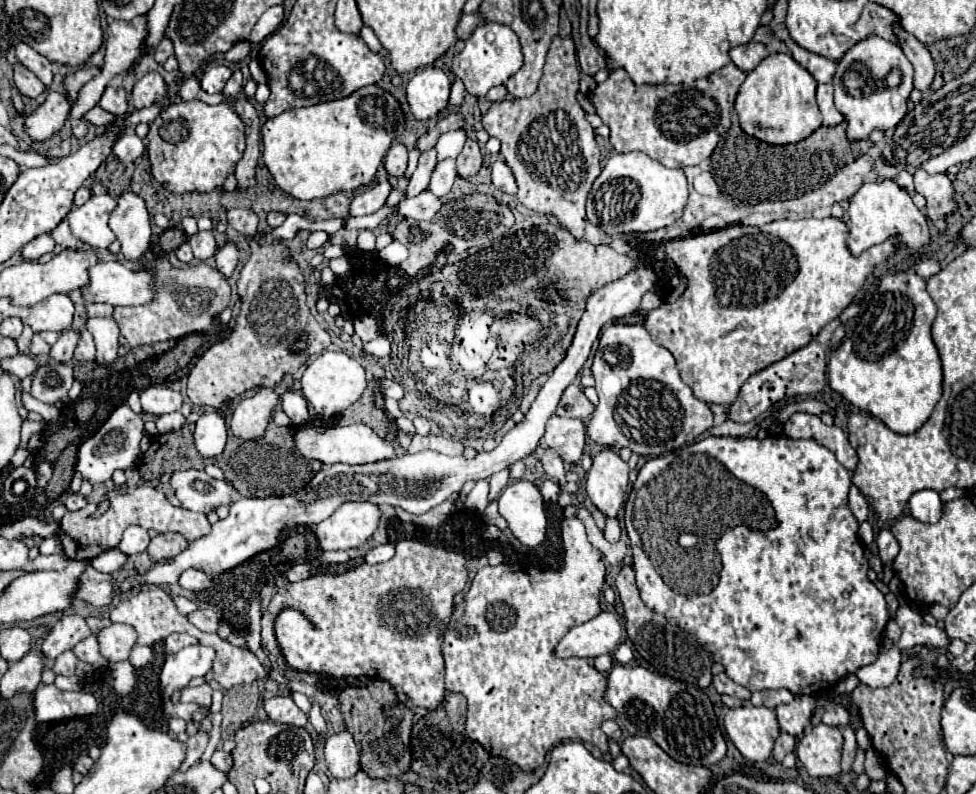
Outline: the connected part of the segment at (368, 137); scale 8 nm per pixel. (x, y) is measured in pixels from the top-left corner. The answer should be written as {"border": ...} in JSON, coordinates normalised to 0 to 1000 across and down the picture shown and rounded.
{"border":[[[375,108],[350,126],[301,136],[275,149],[268,159],[268,202],[291,242],[305,252],[332,249],[379,232],[395,189],[412,164],[414,144],[404,121],[387,108]]]}

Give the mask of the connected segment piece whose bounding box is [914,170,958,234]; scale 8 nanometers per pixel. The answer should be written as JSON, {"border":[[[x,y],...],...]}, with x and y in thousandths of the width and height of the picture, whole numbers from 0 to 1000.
{"border":[[[947,214],[936,217],[939,242],[949,249],[949,272],[957,280],[963,295],[969,295],[969,275],[982,267],[982,254],[977,247],[977,234],[969,219],[951,222]]]}

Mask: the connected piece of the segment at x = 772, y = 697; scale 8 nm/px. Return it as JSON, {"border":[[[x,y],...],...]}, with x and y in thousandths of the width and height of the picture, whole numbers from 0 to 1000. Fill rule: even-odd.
{"border":[[[779,869],[779,872],[773,872],[768,879],[773,889],[785,889],[785,892],[795,892],[811,882],[814,882],[814,874],[807,869]]]}

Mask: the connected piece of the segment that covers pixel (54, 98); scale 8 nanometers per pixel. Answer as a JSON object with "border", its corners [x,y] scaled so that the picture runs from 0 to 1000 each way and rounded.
{"border":[[[49,113],[47,128],[33,146],[27,149],[27,164],[35,176],[43,179],[66,159],[70,141],[72,141],[70,123],[61,116]]]}

